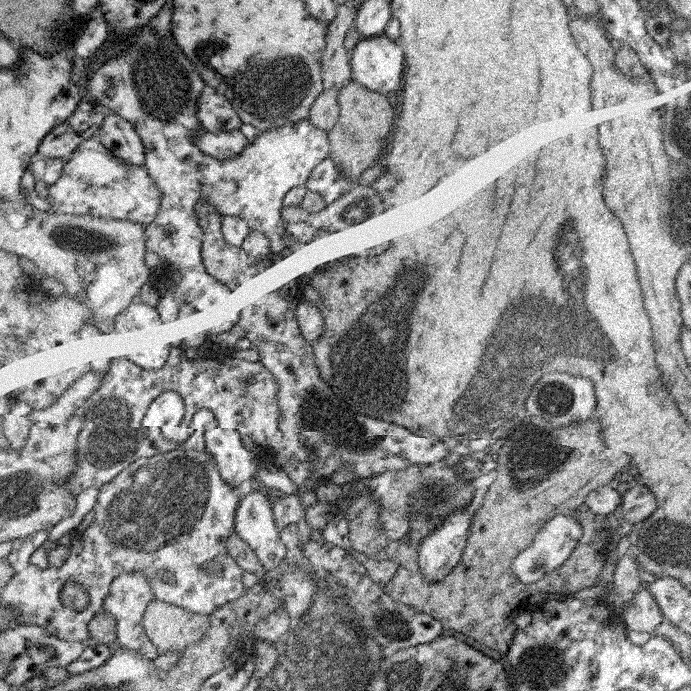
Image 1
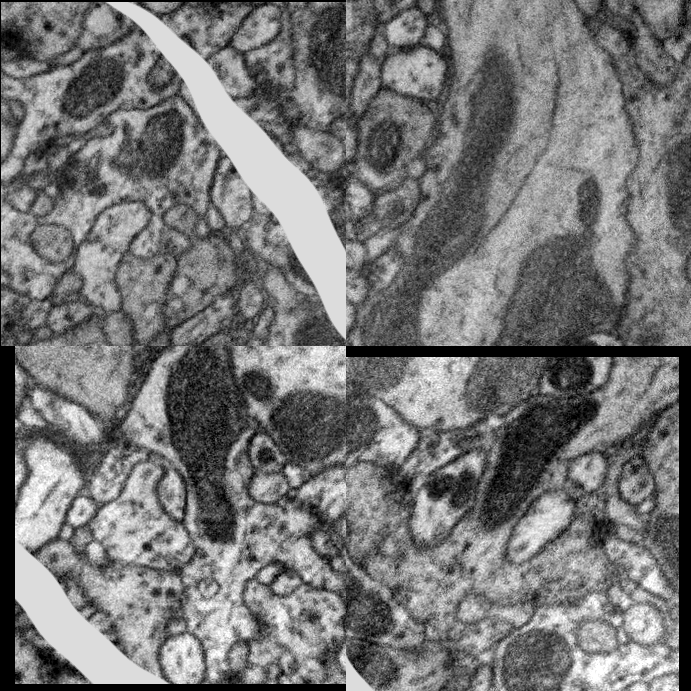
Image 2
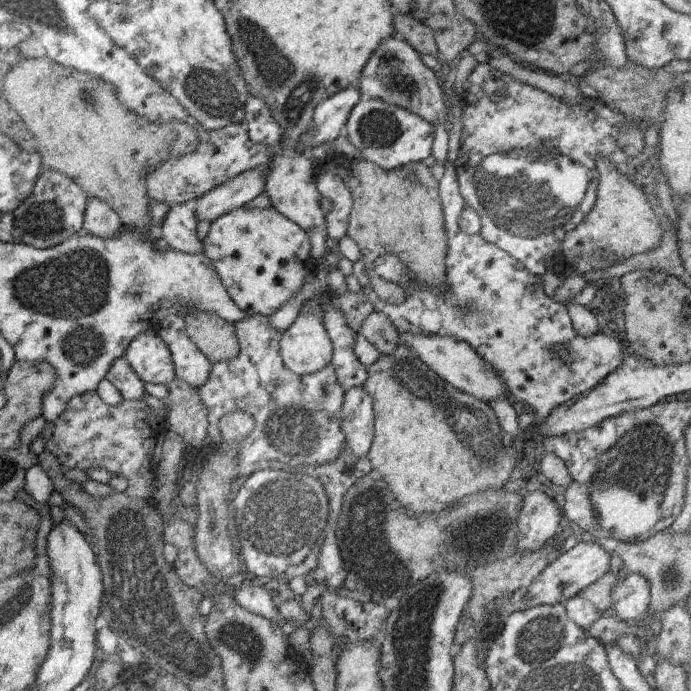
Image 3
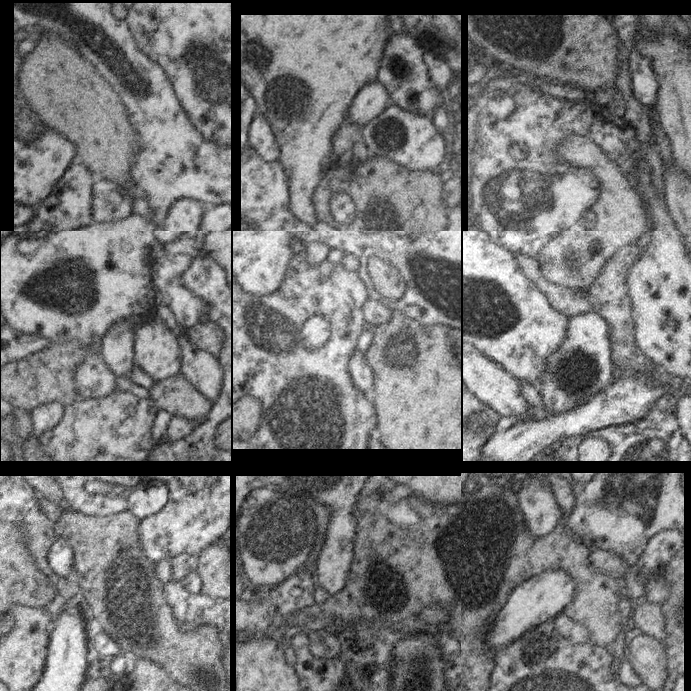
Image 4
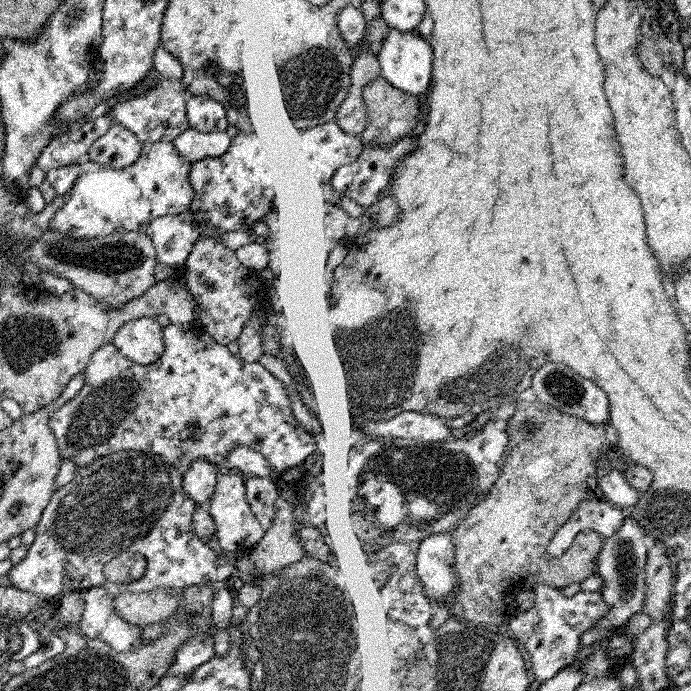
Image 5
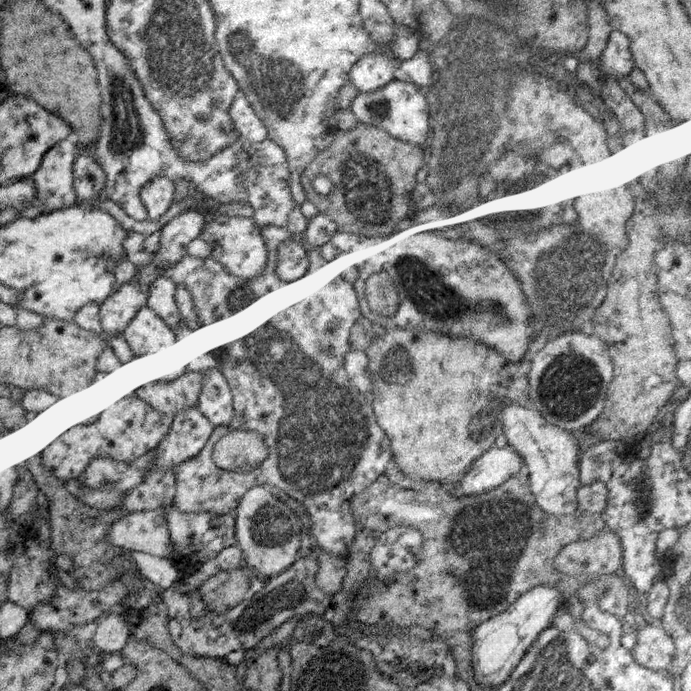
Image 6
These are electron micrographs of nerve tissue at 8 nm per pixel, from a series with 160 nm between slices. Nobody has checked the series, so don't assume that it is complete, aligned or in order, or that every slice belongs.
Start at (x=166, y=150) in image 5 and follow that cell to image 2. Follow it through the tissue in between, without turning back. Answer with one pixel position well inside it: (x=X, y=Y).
(x=137, y=531)

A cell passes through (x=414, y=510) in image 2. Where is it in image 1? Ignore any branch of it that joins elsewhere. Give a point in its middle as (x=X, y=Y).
(x=440, y=553)

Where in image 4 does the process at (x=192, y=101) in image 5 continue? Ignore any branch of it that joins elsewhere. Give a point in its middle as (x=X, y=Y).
(x=262, y=138)

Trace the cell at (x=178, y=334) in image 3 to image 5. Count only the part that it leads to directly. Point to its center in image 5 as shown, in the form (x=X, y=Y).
(x=200, y=480)

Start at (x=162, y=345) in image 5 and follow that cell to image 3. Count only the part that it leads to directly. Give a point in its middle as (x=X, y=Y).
(x=151, y=358)

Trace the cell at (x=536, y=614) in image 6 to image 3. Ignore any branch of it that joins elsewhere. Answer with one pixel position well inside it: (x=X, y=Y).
(x=569, y=573)

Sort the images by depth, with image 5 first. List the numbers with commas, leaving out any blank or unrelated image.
5, 1, 2, 6, 4, 3

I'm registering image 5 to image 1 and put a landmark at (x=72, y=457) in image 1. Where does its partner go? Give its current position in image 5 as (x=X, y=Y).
(x=44, y=449)

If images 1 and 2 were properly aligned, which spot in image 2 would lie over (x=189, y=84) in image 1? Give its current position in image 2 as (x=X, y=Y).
(x=228, y=418)

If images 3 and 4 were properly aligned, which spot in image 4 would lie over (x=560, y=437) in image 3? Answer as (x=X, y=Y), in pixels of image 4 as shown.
(x=562, y=437)

